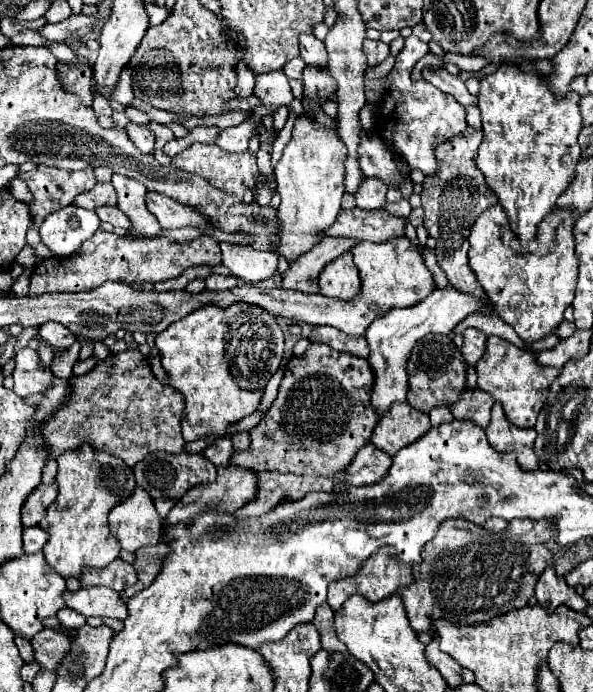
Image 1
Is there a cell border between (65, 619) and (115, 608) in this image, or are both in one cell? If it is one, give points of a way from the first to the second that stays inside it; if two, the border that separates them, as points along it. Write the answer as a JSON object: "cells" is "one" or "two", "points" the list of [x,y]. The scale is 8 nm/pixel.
{"cells":"two","points":[[66,607],[71,608],[72,610],[75,610],[76,612],[82,614],[82,616],[86,617]]}

